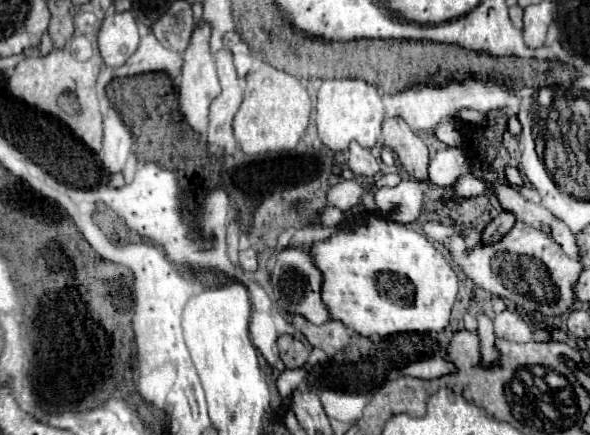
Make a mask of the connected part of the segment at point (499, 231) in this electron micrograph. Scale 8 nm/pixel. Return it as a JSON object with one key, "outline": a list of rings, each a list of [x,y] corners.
{"outline":[[[501,212],[499,216],[495,216],[487,224],[487,228],[481,234],[481,242],[483,244],[493,244],[493,242],[501,240],[509,232],[509,228],[513,228],[513,224],[515,224],[515,216],[509,216],[509,212]]]}

